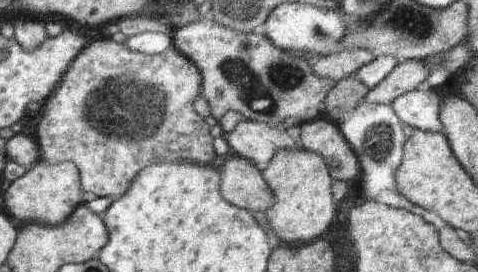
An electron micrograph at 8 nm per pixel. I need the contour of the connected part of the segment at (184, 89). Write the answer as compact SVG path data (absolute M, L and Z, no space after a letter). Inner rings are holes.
M96 39L89 43L71 63L64 74L64 81L56 88L55 94L43 104L42 119L38 123L38 143L40 151L43 152L42 161L49 164L72 162L79 168L81 186L91 197L120 197L131 186L133 179L145 167L152 164L163 164L167 161L194 162L203 166L215 157L213 137L210 135L210 126L201 115L196 113L193 103L201 95L201 73L199 69L187 58L184 57L173 45L167 47L163 52L148 55L131 50L126 44L119 44L112 39Z

